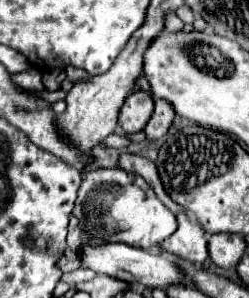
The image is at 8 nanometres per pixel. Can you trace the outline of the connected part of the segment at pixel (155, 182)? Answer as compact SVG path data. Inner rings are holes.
M123 152L121 156L119 156L119 168L123 168L123 170L127 170L127 172L135 172L135 174L139 174L139 176L143 176L145 178L145 182L151 186L151 188L155 188L155 194L161 198L161 202L173 212L173 214L177 214L181 208L167 196L167 192L163 190L163 184L161 184L161 178L159 178L159 174L157 174L157 168L155 168L155 164L153 162L149 162L147 158L143 158L143 156L137 156L137 154L127 154L127 152Z

